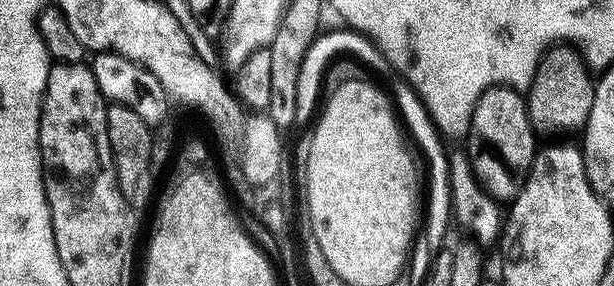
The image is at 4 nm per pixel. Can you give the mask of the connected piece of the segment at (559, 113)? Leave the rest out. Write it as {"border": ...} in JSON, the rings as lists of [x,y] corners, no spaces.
{"border":[[[555,45],[542,56],[534,74],[534,80],[525,96],[526,108],[530,110],[530,122],[539,132],[570,131],[573,127],[585,128],[592,113],[592,101],[596,86],[592,68],[585,56],[574,45]]]}

